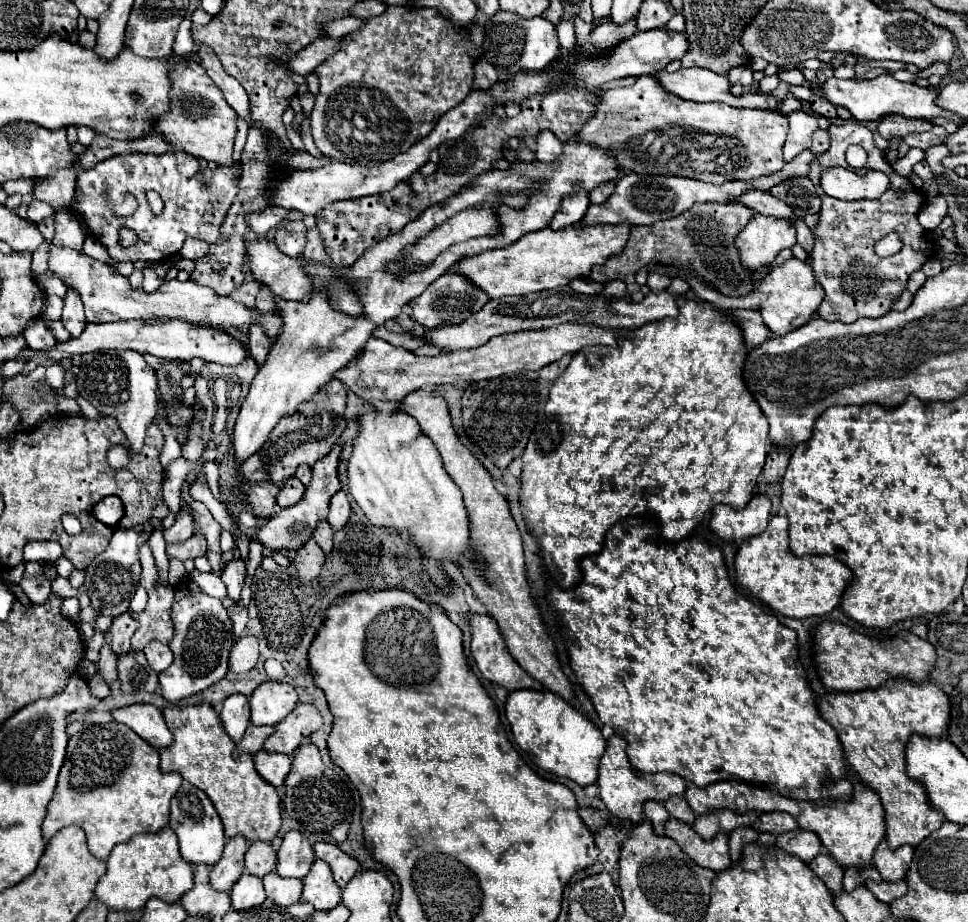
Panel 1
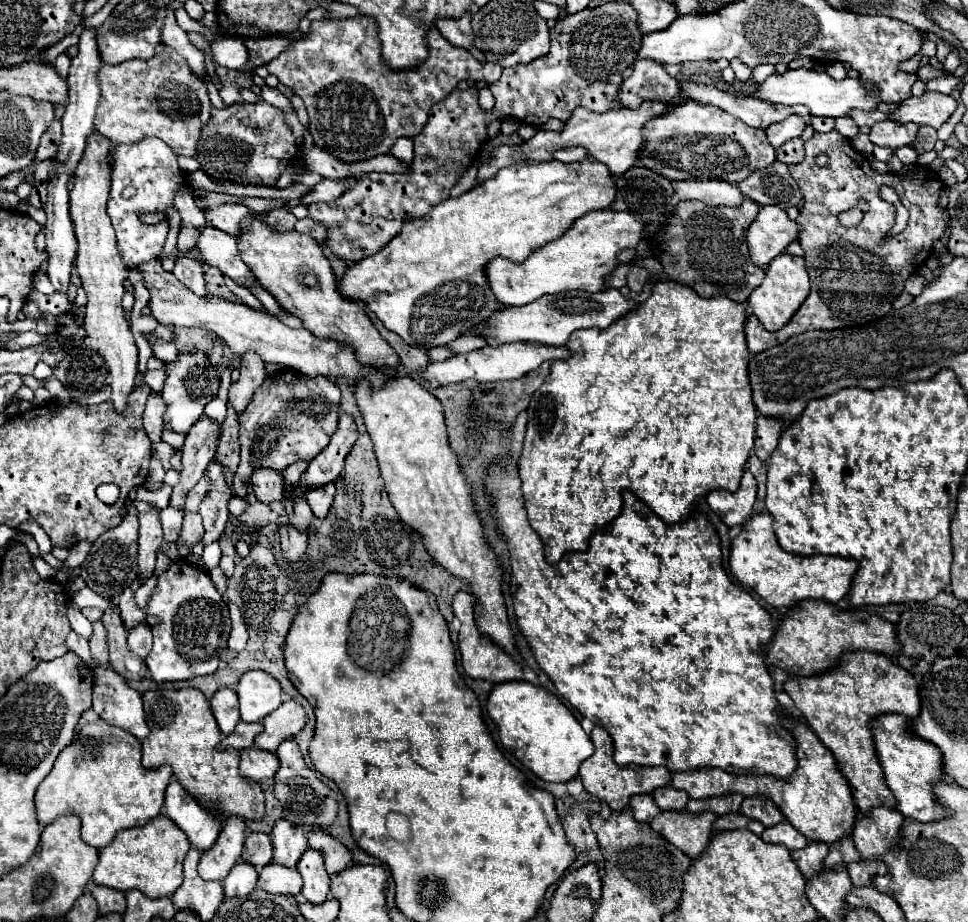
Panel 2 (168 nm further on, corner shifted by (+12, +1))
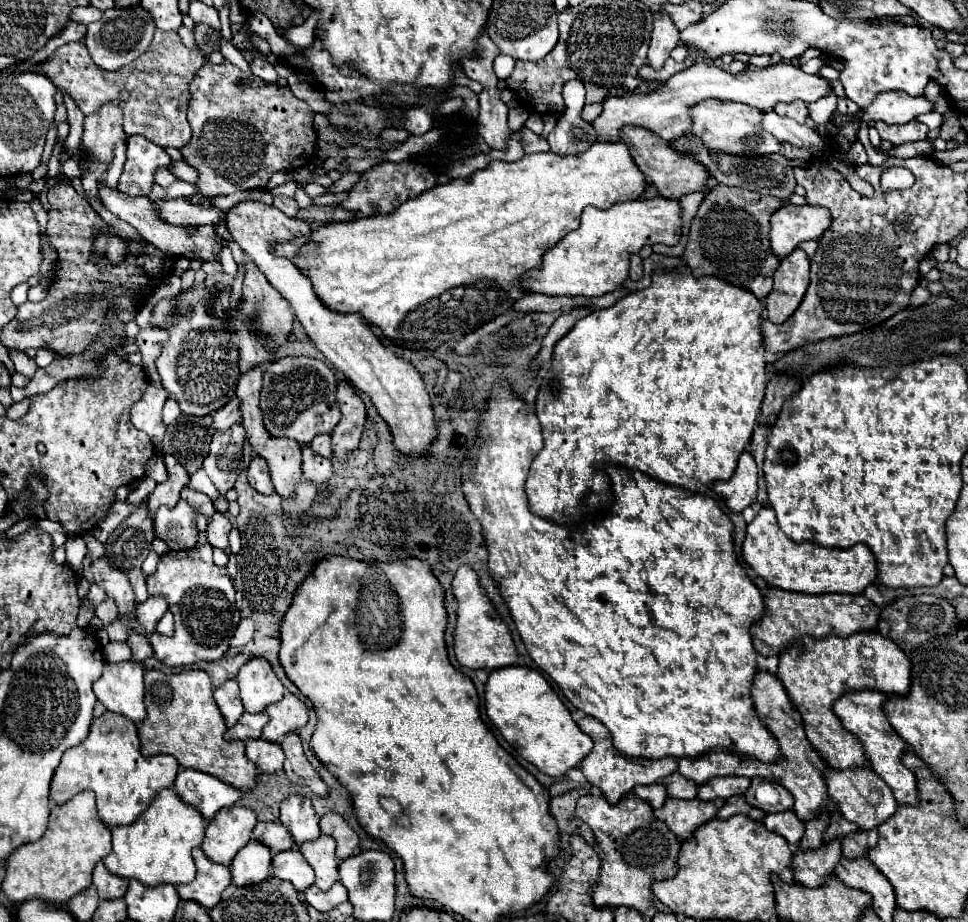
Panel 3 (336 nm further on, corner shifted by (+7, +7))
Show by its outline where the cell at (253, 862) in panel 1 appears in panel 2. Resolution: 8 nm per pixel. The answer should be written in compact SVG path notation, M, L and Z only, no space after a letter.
M250 833L246 837L246 845L242 851L242 861L254 865L256 869L262 869L264 865L272 863L274 849L272 849L272 839L266 833Z

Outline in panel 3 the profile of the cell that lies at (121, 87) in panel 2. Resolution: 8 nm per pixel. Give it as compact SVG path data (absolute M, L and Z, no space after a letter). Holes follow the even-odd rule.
M157 31L151 47L139 55L127 67L117 71L103 71L93 63L89 51L81 43L67 43L59 47L43 65L41 73L47 75L61 91L67 91L83 115L93 115L105 101L117 103L117 89L129 91L127 101L119 101L123 111L123 127L127 135L143 135L163 147L185 147L191 139L191 127L187 121L187 109L191 101L189 85L195 77L195 71L203 65L203 57L181 43L181 37L173 31ZM109 95L111 97L105 97Z

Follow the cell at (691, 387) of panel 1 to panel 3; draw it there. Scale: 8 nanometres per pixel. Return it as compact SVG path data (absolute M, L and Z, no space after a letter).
M681 265L673 271L655 271L653 283L647 289L635 291L623 299L619 299L609 309L595 309L587 317L579 319L573 329L555 345L551 367L547 369L543 383L537 393L535 413L543 429L543 449L531 463L529 477L525 483L525 491L529 497L531 513L559 523L559 525L577 525L577 521L585 519L587 515L607 507L613 503L613 491L607 475L607 467L625 467L643 471L649 477L659 479L667 485L679 485L691 491L697 491L701 485L709 481L727 481L731 479L733 471L737 469L737 459L745 451L747 443L751 441L751 433L757 425L757 417L761 411L761 401L767 387L767 371L765 371L765 347L761 337L761 301L747 289L733 287L717 277L703 277L695 279L687 265Z

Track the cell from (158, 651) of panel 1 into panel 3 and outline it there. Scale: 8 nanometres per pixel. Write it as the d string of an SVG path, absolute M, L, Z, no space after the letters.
M149 597L145 603L137 605L137 621L145 637L155 633L155 627L165 611L167 611L167 601L163 597Z

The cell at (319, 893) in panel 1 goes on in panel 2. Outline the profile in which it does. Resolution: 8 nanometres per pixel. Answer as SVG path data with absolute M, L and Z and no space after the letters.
M308 849L304 853L304 857L298 861L296 869L300 871L302 879L304 879L304 889L302 889L302 897L310 903L322 903L328 899L328 891L330 891L330 877L324 869L324 857L322 853Z

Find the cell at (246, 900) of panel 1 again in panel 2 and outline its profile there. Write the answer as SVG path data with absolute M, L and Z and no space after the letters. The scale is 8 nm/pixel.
M240 861L230 869L228 877L222 881L224 895L226 897L244 897L256 887L256 881L258 881L256 867Z

